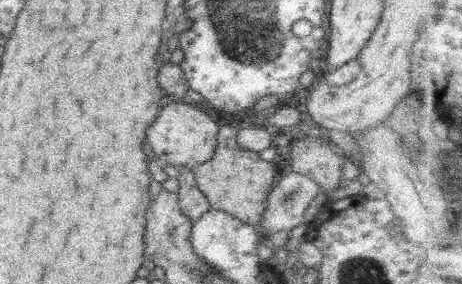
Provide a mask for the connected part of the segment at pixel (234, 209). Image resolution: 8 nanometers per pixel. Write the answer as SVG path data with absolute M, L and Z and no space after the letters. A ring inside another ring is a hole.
M219 127L217 145L210 160L195 164L193 170L197 187L204 193L211 207L223 210L230 216L256 226L262 220L267 205L267 196L279 176L272 162L260 158L259 153L243 149L236 140L239 127Z

